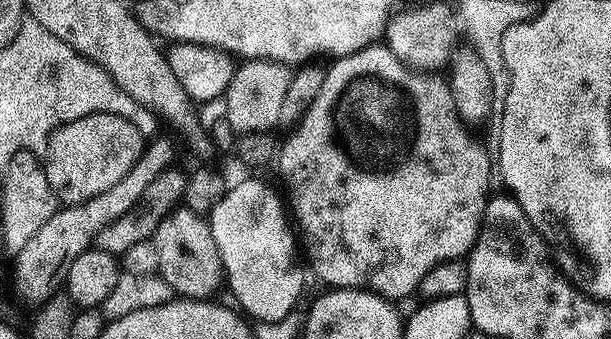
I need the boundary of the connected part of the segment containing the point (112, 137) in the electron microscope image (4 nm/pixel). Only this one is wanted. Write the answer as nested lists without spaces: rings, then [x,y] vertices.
[[[90,114],[64,124],[48,140],[48,151],[43,161],[44,173],[61,205],[82,204],[110,190],[114,182],[128,173],[144,151],[146,136],[136,127],[135,119],[118,114]]]

